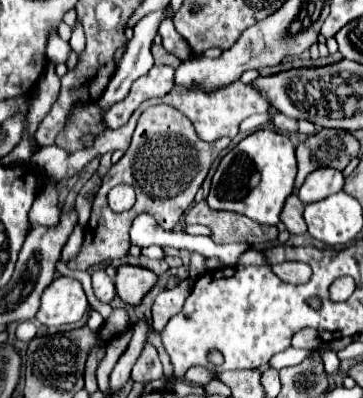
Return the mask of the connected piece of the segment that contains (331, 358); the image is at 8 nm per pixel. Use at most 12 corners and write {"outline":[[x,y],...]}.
{"outline":[[321,343],[315,351],[321,355],[329,375],[339,367],[337,355]]}

